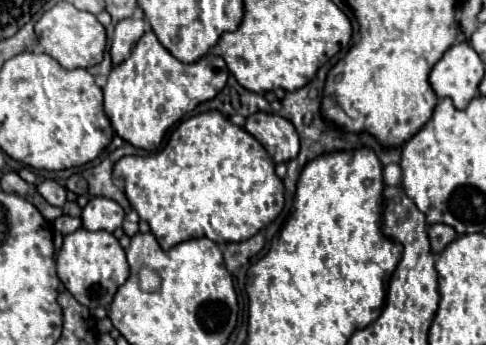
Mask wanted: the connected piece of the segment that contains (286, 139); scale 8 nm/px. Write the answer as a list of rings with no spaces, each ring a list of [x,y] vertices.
[[[254,113],[244,129],[256,137],[274,163],[286,163],[298,155],[298,133],[294,125],[276,113]]]

